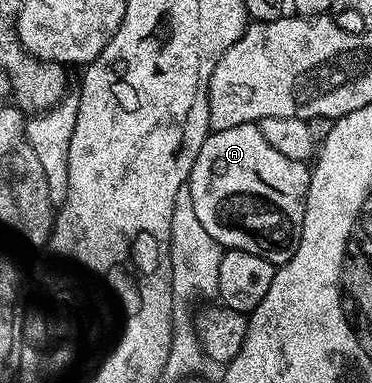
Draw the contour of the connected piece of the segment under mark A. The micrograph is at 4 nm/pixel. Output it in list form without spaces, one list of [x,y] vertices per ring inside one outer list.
[[[254,123],[210,132],[209,137],[203,143],[203,147],[199,147],[199,155],[195,159],[195,167],[191,167],[191,175],[189,176],[187,187],[191,191],[191,203],[195,203],[195,215],[199,215],[199,223],[203,223],[203,227],[211,235],[211,239],[218,241],[225,249],[251,251],[251,255],[259,255],[276,267],[278,265],[286,265],[291,259],[291,255],[295,255],[295,251],[301,242],[305,200],[309,194],[310,172],[310,166],[306,162],[287,159],[287,155],[282,155],[280,151],[275,151],[275,147],[271,147],[271,143],[267,143],[267,139],[263,139],[263,131],[260,124]]]

